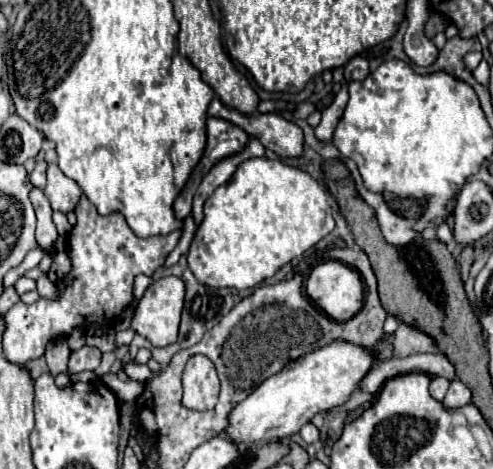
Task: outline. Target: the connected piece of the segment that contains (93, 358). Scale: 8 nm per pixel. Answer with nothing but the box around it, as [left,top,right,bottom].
[69,344,101,372]

